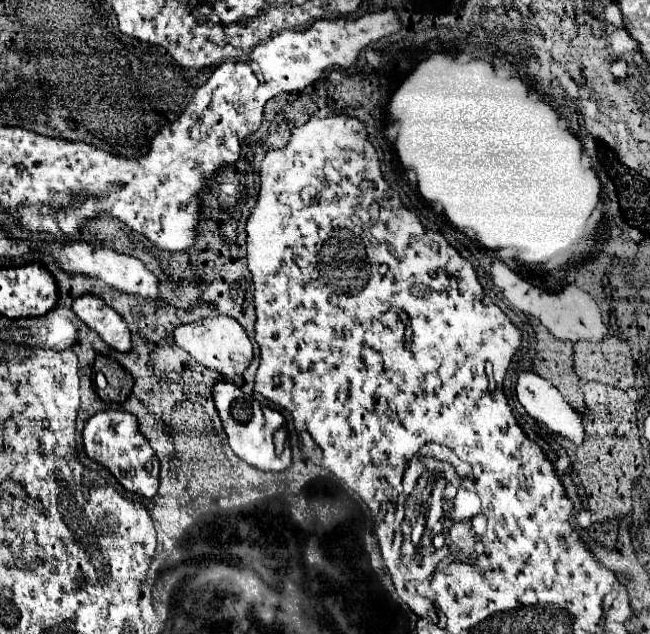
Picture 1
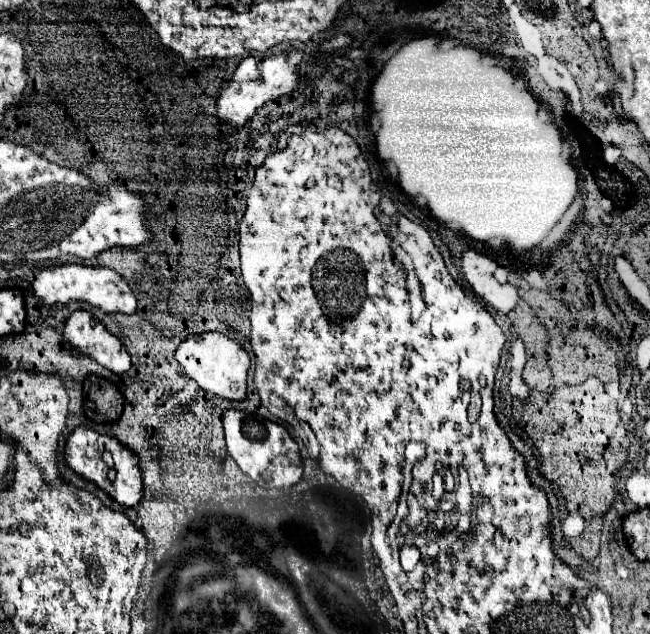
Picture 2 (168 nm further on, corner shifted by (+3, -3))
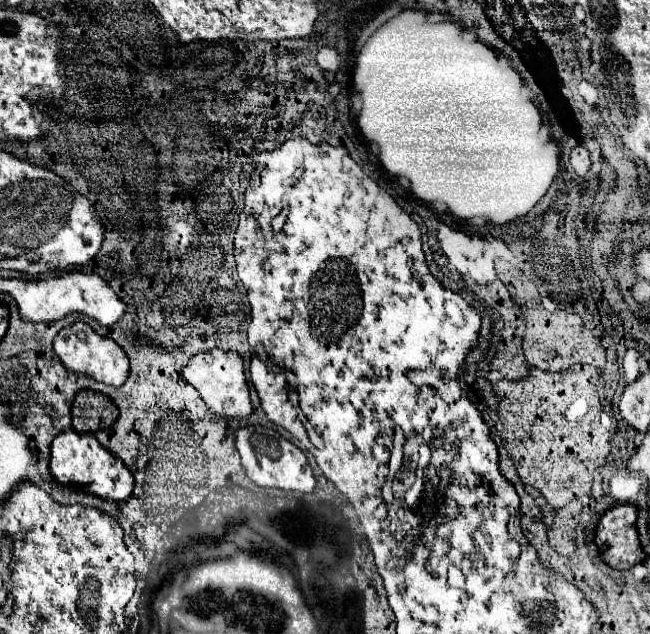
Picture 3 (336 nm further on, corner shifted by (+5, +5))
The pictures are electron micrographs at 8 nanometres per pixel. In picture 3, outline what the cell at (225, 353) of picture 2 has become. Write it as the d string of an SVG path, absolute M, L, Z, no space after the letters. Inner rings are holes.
M209 349L195 353L183 369L183 377L199 391L203 401L209 405L211 411L219 413L221 417L247 417L251 415L251 401L249 401L249 387L243 371L243 355L237 351L225 349Z

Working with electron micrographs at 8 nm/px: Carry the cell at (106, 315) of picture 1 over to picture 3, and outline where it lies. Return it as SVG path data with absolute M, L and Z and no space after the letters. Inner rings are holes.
M75 321L73 325L65 327L59 331L59 335L53 341L53 351L55 355L63 361L63 365L69 371L77 371L77 373L89 373L91 377L95 377L97 381L103 381L107 385L115 385L121 387L123 381L129 375L129 357L123 351L121 345L117 345L113 339L99 335L91 325L83 323L83 321ZM79 331L87 331L87 341L81 341L77 337Z

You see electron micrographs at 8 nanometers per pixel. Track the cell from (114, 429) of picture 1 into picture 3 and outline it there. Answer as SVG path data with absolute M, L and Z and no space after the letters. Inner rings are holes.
M75 429L61 431L51 443L51 475L61 485L81 485L89 493L107 501L127 501L133 493L133 473L117 459L107 447L103 447L93 433L77 433Z

